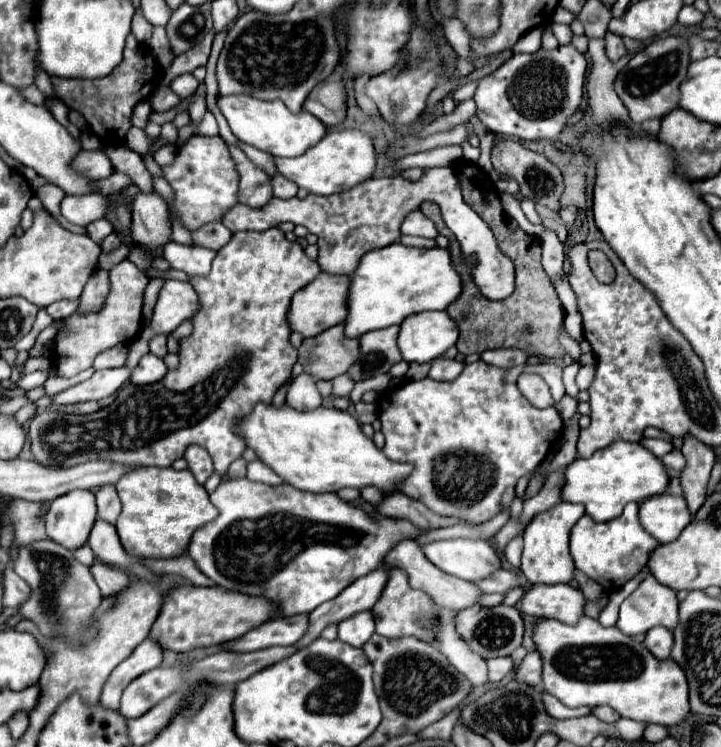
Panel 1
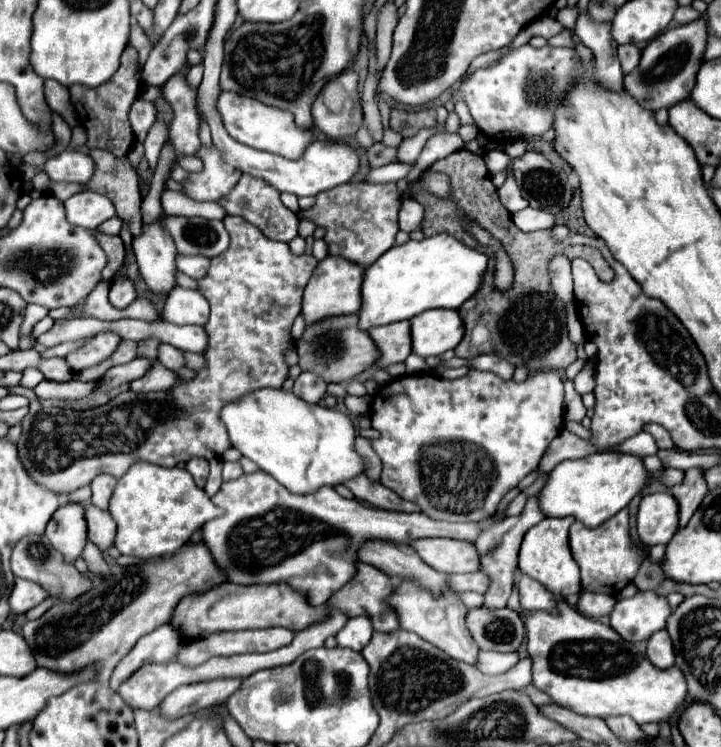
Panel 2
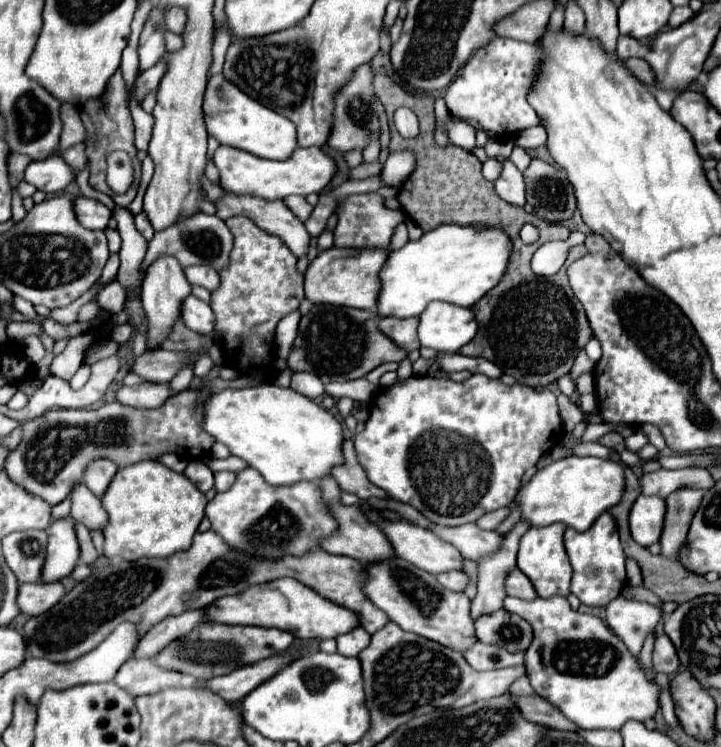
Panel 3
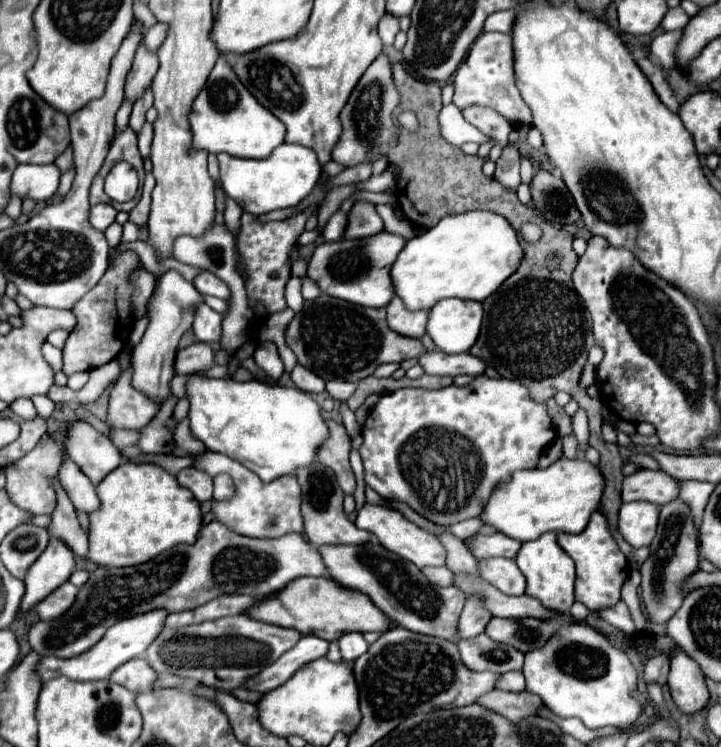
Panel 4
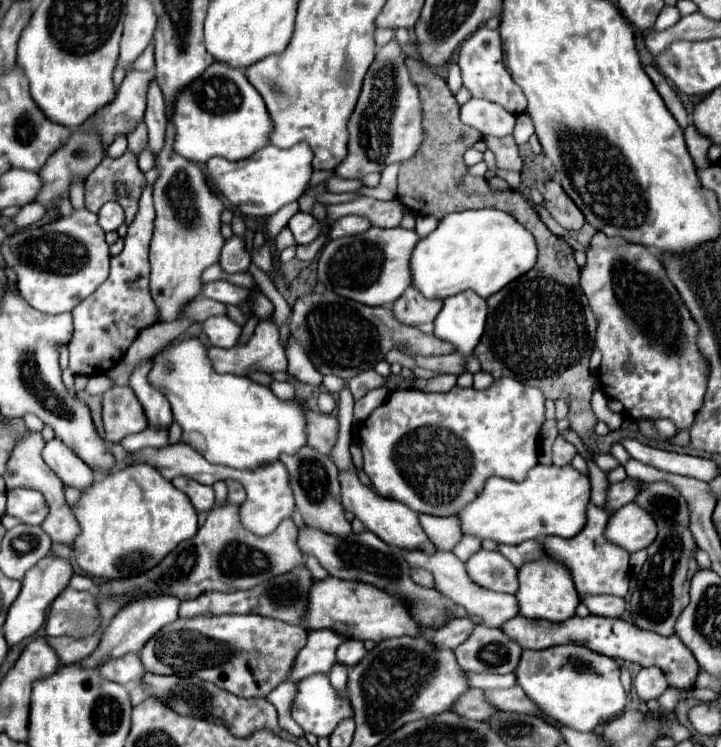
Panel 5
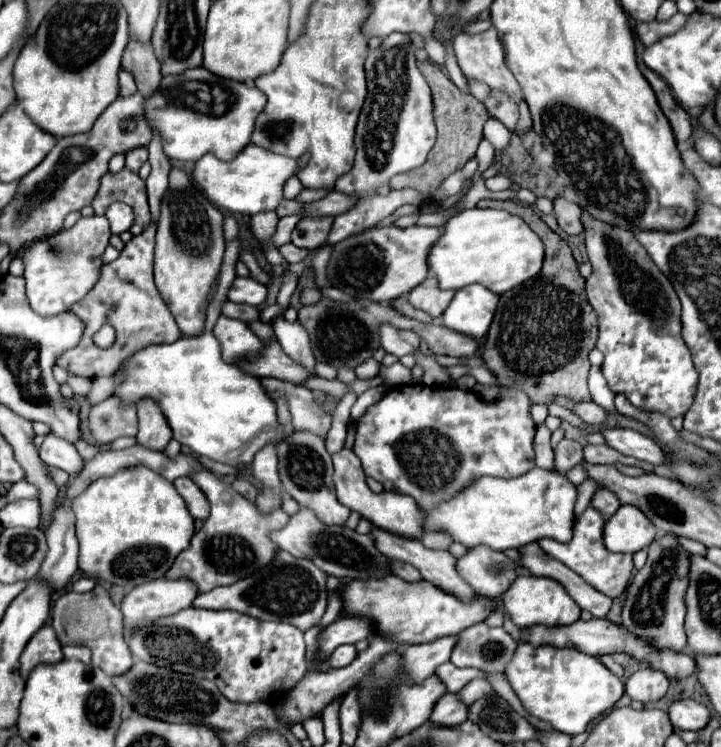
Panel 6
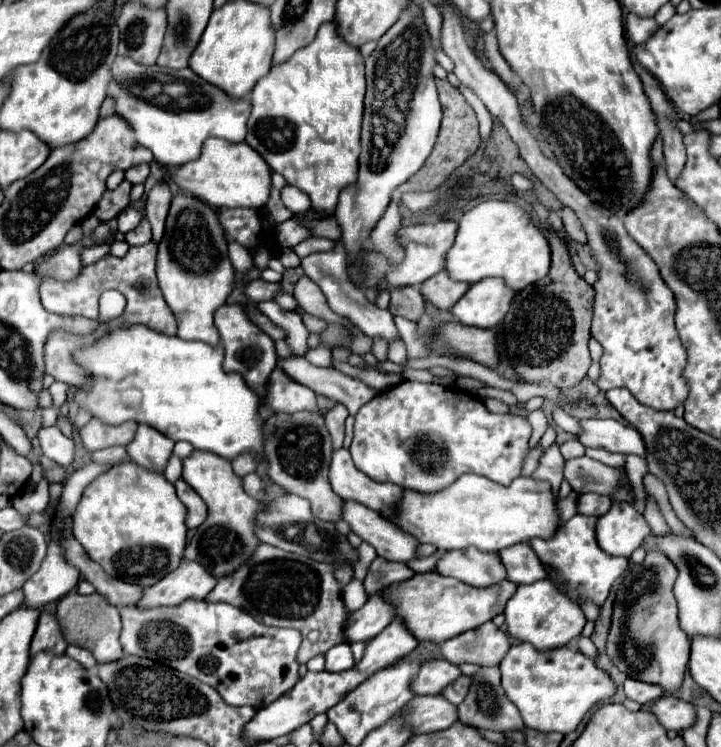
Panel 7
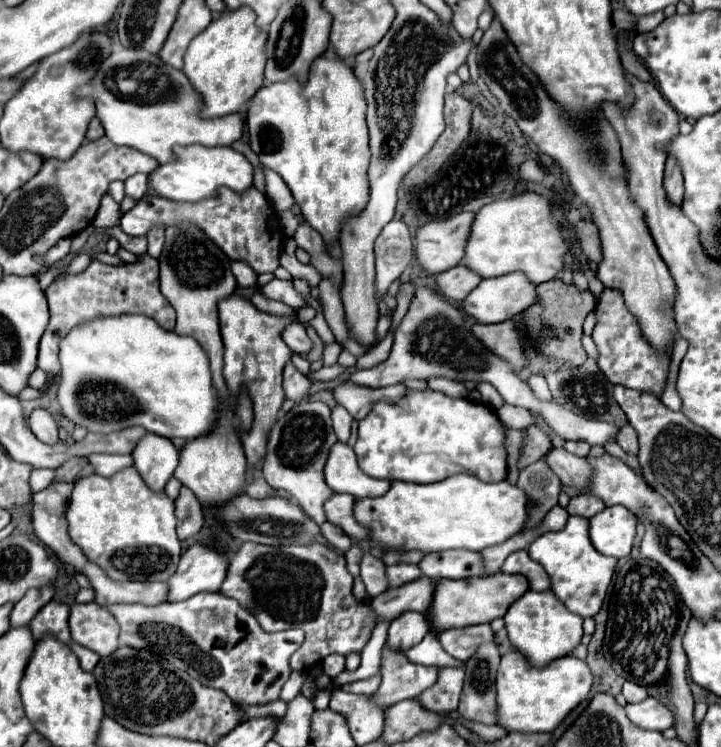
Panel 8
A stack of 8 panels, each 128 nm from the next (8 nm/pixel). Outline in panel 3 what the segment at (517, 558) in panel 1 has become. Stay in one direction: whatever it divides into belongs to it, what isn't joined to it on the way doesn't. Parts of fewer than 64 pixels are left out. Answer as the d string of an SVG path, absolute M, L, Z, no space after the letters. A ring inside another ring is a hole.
M508 596L504 610L526 618L534 628L534 642L524 656L532 688L578 728L620 730L628 720L654 718L660 686L646 678L624 642L598 616L574 612L566 598L534 598L528 602Z

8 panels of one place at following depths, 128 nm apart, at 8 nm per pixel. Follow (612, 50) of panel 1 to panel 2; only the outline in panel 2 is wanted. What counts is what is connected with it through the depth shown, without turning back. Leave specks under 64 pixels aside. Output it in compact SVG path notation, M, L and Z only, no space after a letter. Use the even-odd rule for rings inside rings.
M624 44L618 48L618 56L620 56L620 64L622 64L622 72L624 76L630 74L638 62L640 62L640 50L634 44Z

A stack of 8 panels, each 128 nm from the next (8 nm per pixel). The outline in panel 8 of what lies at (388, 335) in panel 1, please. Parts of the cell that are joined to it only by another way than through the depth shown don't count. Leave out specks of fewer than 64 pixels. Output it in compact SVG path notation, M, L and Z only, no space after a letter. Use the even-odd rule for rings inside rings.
M458 264L458 266L438 274L436 282L438 282L438 290L448 300L462 302L482 282L482 276L476 274L474 270L470 270L466 264Z

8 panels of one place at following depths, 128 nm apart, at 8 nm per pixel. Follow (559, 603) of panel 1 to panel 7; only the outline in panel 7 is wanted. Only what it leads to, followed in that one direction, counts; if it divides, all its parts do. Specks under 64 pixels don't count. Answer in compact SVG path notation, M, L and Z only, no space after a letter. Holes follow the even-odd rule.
M474 546L466 550L450 550L436 562L434 572L458 578L470 586L484 588L506 578L504 564L494 552L480 552Z

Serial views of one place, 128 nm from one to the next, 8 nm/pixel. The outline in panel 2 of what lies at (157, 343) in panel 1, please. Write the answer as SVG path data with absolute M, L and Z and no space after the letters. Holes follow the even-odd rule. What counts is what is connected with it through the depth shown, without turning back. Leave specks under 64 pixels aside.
M162 344L162 346L160 346L158 362L160 362L162 366L166 366L168 370L172 370L172 372L176 372L176 370L180 370L180 368L186 366L186 362L184 362L184 352L178 350L178 348L174 348L174 346L170 346L170 344Z

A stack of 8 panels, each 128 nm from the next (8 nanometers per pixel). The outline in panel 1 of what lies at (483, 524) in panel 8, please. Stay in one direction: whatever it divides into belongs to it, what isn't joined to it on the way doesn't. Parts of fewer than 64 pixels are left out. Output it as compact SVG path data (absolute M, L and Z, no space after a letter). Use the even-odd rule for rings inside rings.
M614 442L612 446L594 452L590 458L576 458L564 470L562 500L582 504L594 522L608 522L622 514L628 502L644 502L650 496L664 494L668 474L662 462L638 442Z

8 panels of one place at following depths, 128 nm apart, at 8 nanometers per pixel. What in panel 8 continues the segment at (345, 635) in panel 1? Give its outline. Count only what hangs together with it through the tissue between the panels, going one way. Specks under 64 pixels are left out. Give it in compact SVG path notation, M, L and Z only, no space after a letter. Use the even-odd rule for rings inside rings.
M330 654L328 658L324 658L322 660L322 672L326 674L326 676L330 676L330 678L334 678L334 676L338 676L342 670L344 670L344 656L340 656L340 654Z

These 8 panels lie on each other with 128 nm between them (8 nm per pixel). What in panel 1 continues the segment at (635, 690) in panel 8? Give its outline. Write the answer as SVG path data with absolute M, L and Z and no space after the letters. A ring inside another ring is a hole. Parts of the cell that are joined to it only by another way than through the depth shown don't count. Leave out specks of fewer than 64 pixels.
M656 626L646 634L644 646L658 658L658 660L666 660L670 656L672 650L672 632L666 630L664 626Z

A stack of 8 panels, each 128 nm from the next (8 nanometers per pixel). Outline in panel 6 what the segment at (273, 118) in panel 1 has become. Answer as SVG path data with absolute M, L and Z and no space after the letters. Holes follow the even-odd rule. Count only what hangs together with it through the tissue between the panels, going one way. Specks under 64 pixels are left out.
M204 68L184 70L182 74L164 76L160 92L144 98L144 116L148 126L160 134L164 154L170 160L196 162L212 152L220 160L234 158L246 144L250 144L256 114L264 108L264 94L256 86L244 86L228 78L214 76Z

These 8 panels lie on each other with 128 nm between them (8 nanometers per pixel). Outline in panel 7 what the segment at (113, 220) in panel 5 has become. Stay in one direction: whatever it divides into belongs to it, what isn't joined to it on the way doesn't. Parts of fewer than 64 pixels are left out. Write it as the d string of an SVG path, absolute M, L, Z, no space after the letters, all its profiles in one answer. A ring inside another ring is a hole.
M128 206L126 210L122 210L118 216L116 216L116 226L122 234L134 230L142 220L142 212L136 208L136 206Z

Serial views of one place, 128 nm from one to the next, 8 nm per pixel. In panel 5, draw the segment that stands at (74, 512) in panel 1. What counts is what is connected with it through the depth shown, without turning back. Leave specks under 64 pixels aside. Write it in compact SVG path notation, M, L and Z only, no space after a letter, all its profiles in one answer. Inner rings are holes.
M48 556L48 558L44 558L44 562L38 562L36 568L28 570L28 574L22 580L22 590L20 590L18 598L12 602L12 606L8 610L8 618L2 628L2 634L10 648L20 644L24 638L36 634L44 626L50 604L68 586L70 578L72 578L72 566L70 566L70 562L64 562L64 558Z

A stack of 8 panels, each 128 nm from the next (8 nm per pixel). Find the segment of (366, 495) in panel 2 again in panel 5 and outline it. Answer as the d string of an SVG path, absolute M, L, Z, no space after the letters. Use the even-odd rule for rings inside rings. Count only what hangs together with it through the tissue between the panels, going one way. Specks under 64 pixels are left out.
M306 408L306 440L312 448L330 454L336 436L338 436L338 420L334 414L322 414Z

